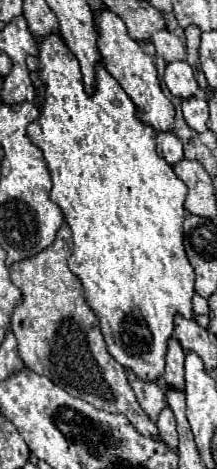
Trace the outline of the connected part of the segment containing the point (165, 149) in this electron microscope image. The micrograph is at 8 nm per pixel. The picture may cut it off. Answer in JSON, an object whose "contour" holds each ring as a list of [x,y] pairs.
{"contour":[[[159,133],[157,135],[157,153],[171,167],[183,159],[183,147],[181,147],[181,141],[175,137],[175,133]]]}

